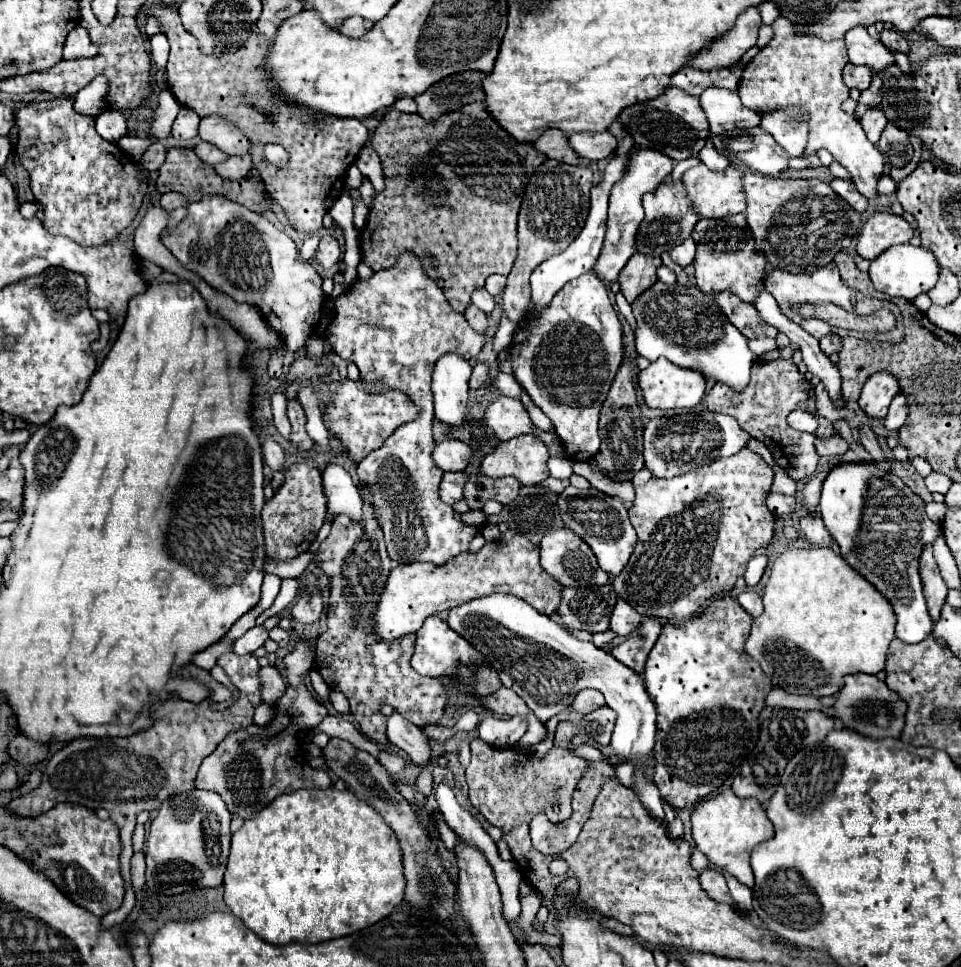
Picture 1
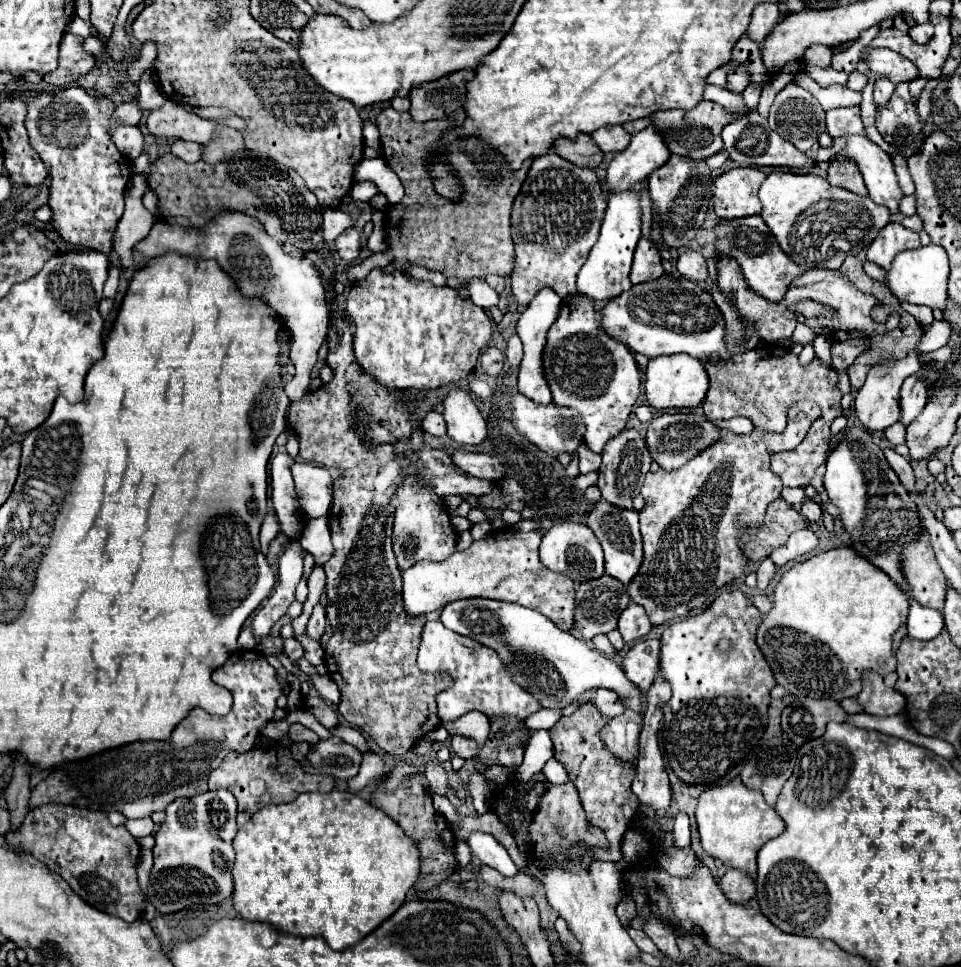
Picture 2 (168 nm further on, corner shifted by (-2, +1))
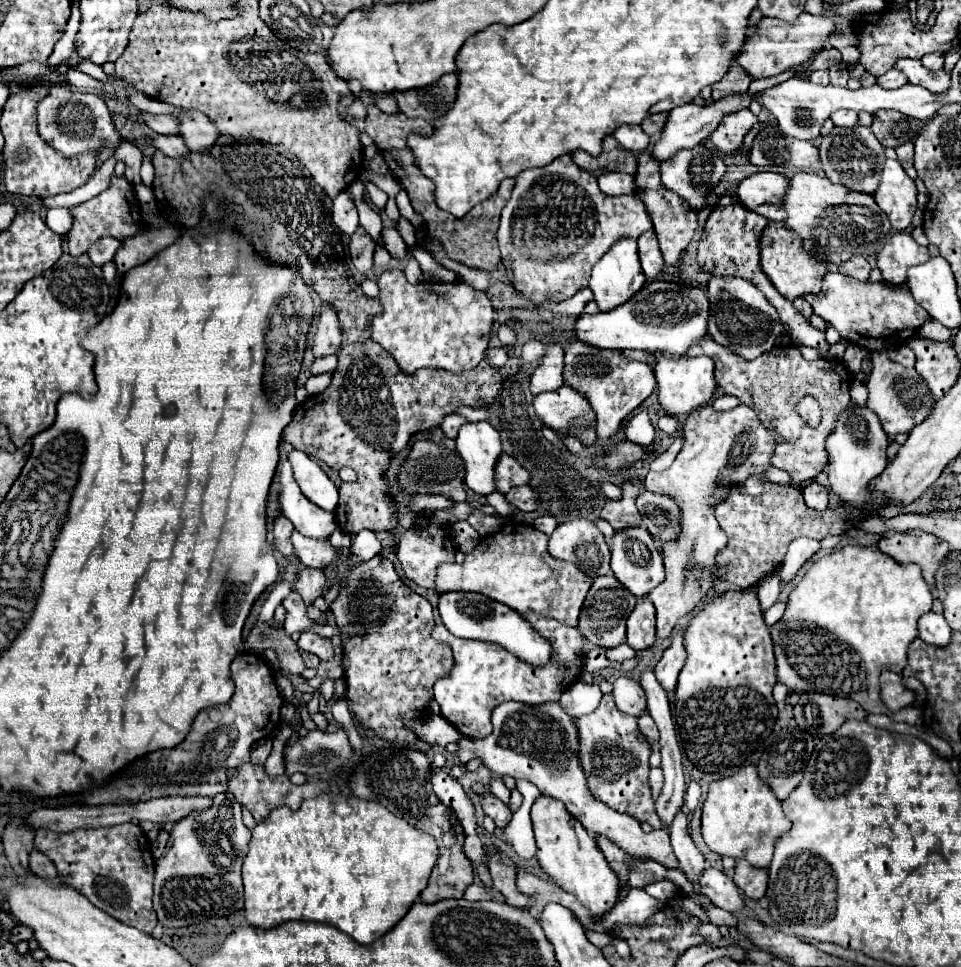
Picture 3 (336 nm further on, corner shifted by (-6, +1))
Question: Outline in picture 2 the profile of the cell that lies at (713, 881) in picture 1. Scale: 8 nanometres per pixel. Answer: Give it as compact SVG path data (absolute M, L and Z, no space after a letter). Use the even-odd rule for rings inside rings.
M733 868L719 878L719 888L731 902L739 902L739 904L745 904L755 894L755 882L745 872Z

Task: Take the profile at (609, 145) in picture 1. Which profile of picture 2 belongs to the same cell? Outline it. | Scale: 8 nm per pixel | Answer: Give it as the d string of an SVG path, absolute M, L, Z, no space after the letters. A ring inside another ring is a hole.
M603 126L595 130L591 138L603 154L609 154L609 152L621 152L629 144L631 136L623 130L623 126Z

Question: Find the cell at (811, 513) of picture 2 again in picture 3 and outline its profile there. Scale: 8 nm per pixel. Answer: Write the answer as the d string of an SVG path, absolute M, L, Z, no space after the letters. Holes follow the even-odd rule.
M811 480L809 484L803 486L803 496L805 496L805 504L807 504L809 508L819 510L819 512L827 508L827 502L829 502L829 490L827 490L823 484Z

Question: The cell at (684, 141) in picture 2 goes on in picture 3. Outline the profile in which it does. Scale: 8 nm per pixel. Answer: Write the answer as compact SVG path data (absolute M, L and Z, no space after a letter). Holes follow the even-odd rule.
M739 110L725 116L719 128L711 134L711 144L721 152L733 152L743 144L747 132L757 124L757 116L751 110Z

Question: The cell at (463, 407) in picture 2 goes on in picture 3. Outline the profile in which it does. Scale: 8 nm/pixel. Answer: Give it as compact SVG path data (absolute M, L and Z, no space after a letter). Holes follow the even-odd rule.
M469 422L459 430L457 450L465 460L469 490L477 496L495 492L495 464L503 454L499 432L489 422Z

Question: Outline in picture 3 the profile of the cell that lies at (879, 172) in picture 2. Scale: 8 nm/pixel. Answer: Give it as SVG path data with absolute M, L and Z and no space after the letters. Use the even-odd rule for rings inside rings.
M885 160L881 184L873 198L889 216L893 230L901 232L911 226L913 214L917 210L917 188L897 160Z

